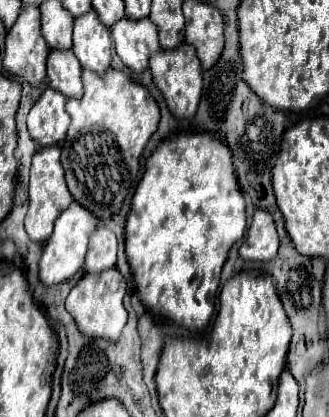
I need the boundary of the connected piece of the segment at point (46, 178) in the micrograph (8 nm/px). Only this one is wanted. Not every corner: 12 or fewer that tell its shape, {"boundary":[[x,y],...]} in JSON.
{"boundary":[[59,146],[35,152],[27,236],[45,242],[73,202]]}

